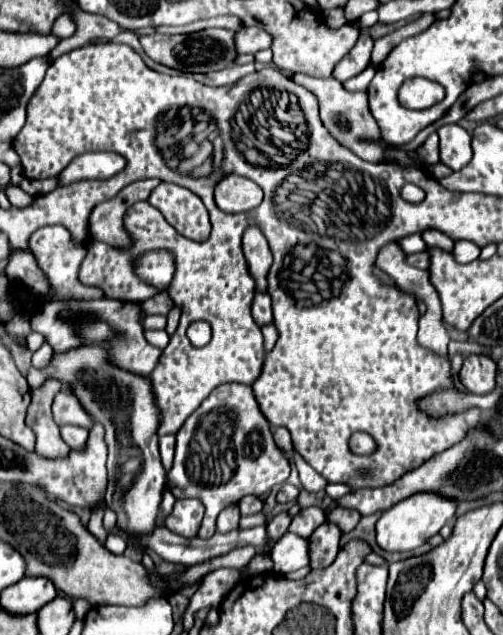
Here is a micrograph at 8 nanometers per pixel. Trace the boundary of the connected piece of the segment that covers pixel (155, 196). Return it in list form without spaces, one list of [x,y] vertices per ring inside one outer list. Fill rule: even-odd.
[[[160,183],[150,193],[148,203],[154,205],[166,217],[166,221],[182,235],[194,241],[204,241],[210,235],[208,211],[202,199],[186,187],[174,183]],[[186,227],[188,233],[184,233]]]

